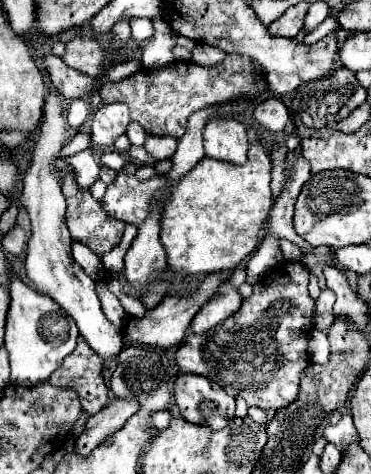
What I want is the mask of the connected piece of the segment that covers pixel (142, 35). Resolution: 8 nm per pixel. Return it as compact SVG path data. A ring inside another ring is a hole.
M132 17L130 19L130 24L131 34L135 40L145 42L145 40L149 40L149 38L151 38L151 34L153 34L153 22L151 22L151 20L147 20L145 17Z

